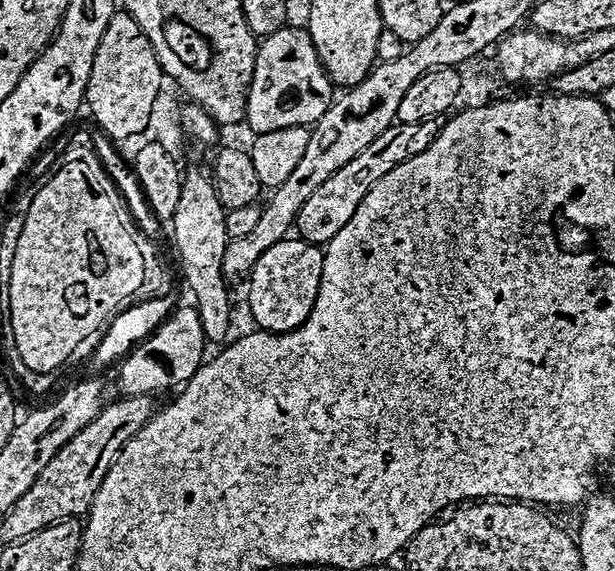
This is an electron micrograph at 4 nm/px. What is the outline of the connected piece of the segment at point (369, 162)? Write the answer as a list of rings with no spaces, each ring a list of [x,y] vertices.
[[[435,121],[392,123],[389,129],[385,129],[385,133],[381,133],[381,137],[377,137],[377,141],[373,141],[373,145],[361,149],[361,153],[357,153],[357,157],[353,157],[349,165],[341,165],[341,169],[337,169],[337,173],[333,173],[333,177],[329,177],[325,185],[317,185],[313,197],[309,197],[305,205],[301,205],[301,213],[297,220],[298,238],[316,245],[326,245],[333,237],[337,237],[337,233],[345,229],[349,217],[357,213],[357,205],[365,201],[365,193],[369,193],[369,189],[373,189],[373,185],[377,185],[377,181],[385,177],[385,173],[397,169],[397,165],[425,150],[438,135],[439,128],[440,124]]]

